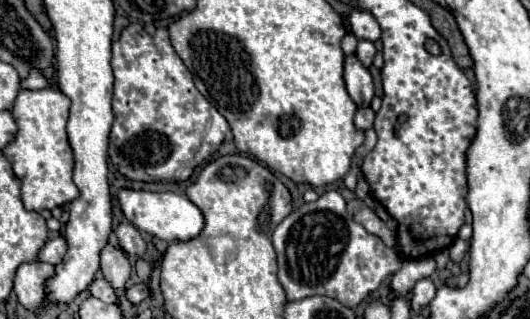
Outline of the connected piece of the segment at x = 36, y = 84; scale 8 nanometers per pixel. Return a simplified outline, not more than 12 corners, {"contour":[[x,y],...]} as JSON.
{"contour":[[39,71],[21,81],[23,89],[45,89],[47,79]]}

